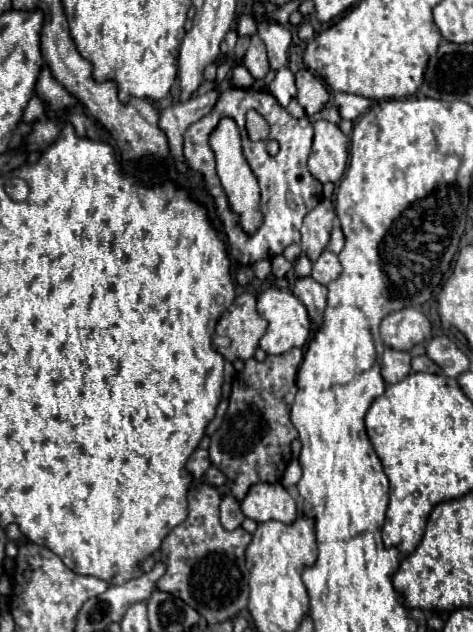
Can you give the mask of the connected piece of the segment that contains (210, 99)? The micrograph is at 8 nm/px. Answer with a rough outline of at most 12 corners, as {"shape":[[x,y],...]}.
{"shape":[[214,88],[160,112],[176,170],[188,172],[182,136],[220,100]]}

